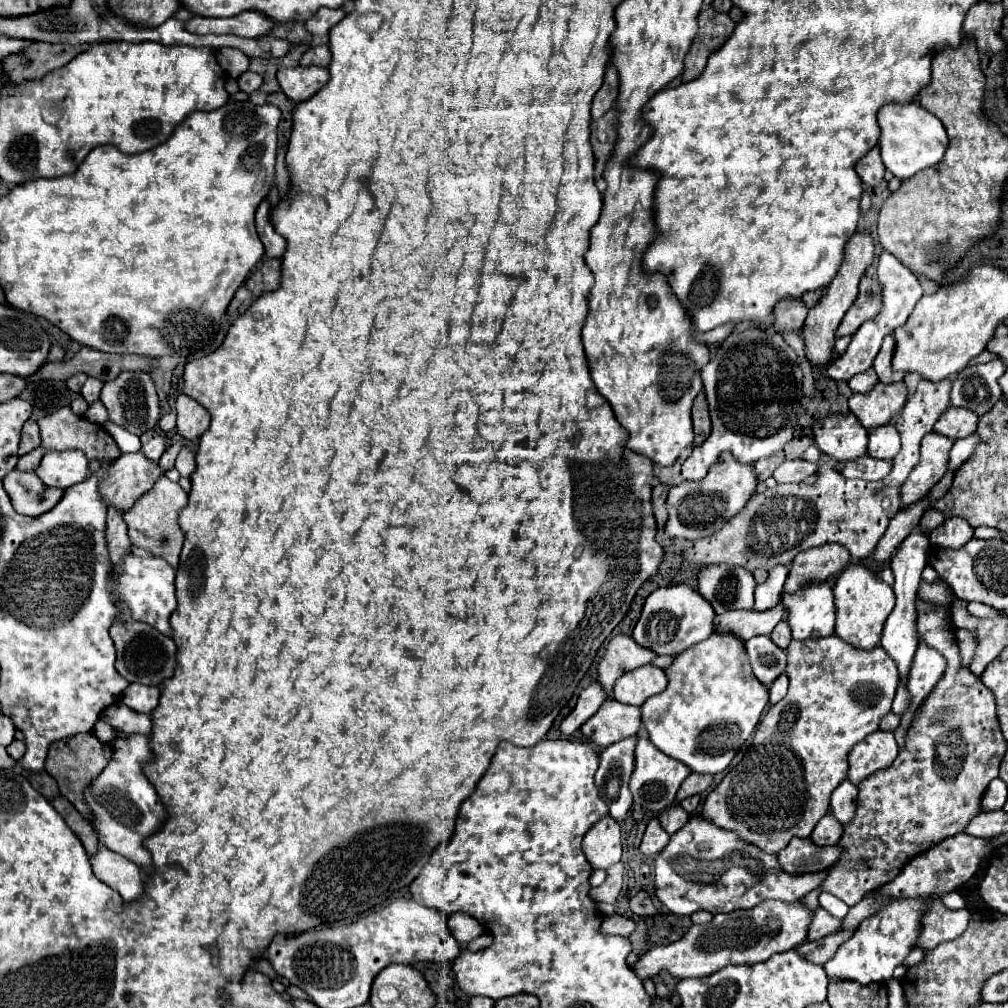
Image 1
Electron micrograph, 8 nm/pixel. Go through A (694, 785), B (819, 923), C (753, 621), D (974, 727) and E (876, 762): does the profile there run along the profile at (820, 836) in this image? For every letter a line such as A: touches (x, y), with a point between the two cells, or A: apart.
A: apart
B: apart
C: apart
D: touches (841, 836)
E: apart

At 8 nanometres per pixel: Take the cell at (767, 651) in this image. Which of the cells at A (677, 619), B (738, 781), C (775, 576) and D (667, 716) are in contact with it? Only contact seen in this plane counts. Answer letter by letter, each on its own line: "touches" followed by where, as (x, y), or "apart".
A: apart
B: touches (785, 660)
C: apart
D: touches (750, 665)

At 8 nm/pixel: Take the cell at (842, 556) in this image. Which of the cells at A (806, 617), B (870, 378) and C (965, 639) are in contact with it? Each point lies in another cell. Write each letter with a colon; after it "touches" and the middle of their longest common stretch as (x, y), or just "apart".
A: touches (804, 586)
B: apart
C: apart

